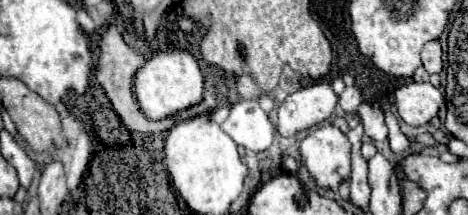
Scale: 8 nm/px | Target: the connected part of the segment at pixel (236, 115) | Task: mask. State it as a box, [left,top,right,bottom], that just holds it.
[222,100,274,152]

